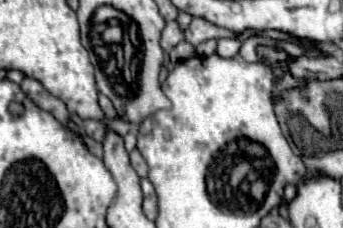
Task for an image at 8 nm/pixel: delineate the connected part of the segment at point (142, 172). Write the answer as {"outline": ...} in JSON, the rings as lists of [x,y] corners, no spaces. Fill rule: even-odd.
{"outline":[[[133,150],[133,152],[129,154],[129,160],[131,160],[133,170],[135,170],[135,172],[137,172],[141,178],[145,178],[145,176],[147,176],[147,164],[145,164],[143,156],[139,154],[139,150]]]}

